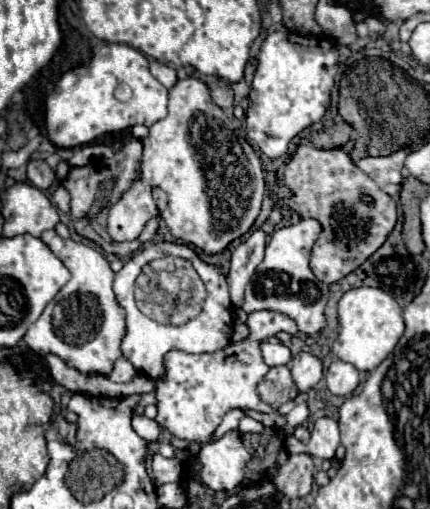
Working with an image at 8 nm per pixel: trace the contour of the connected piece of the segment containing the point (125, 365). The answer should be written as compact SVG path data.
M120 358L116 364L114 364L114 370L112 374L108 376L112 382L128 382L132 376L136 374L134 366L126 360L126 358Z

